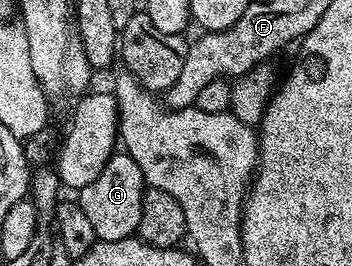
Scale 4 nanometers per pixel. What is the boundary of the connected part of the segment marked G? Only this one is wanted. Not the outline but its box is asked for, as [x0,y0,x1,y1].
[78,152,145,242]

